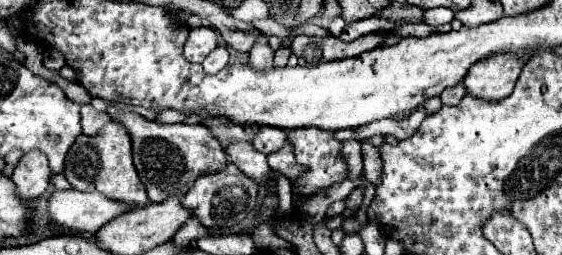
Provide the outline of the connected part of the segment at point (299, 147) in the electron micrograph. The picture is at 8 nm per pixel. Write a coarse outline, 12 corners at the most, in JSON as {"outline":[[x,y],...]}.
{"outline":[[317,127],[291,129],[297,163],[293,209],[347,179],[337,141]]}

